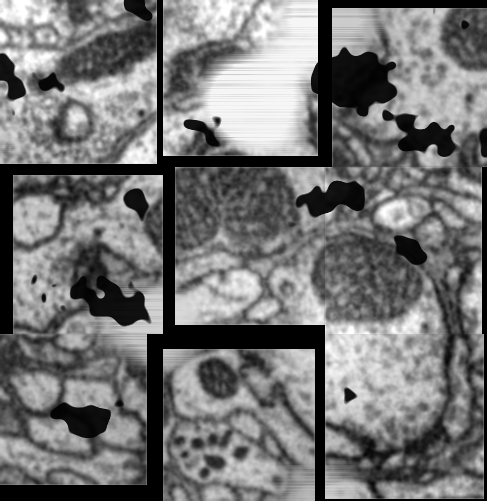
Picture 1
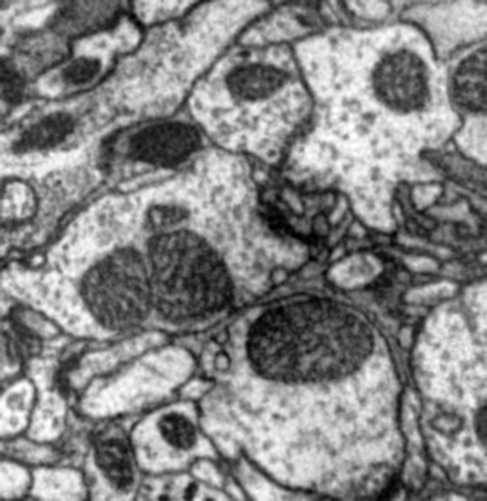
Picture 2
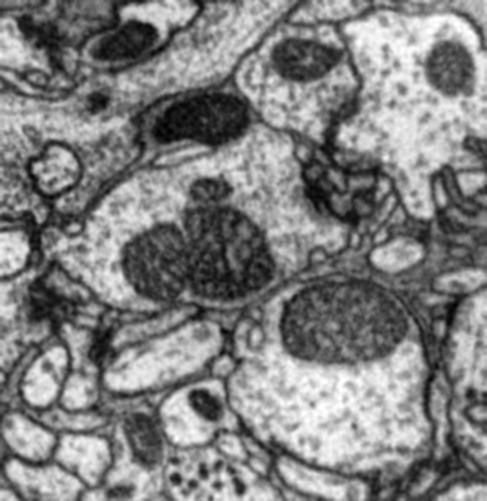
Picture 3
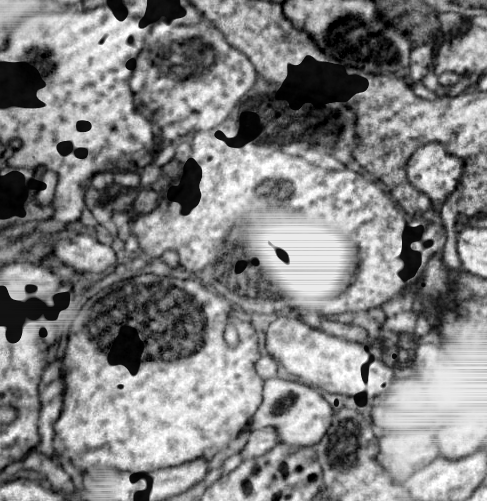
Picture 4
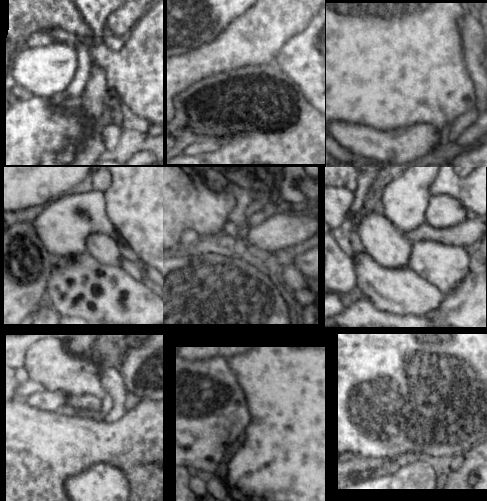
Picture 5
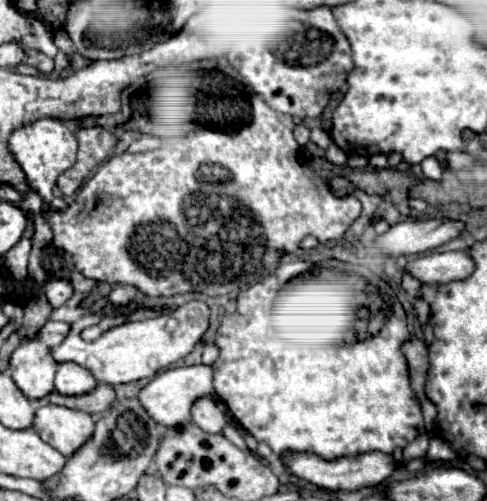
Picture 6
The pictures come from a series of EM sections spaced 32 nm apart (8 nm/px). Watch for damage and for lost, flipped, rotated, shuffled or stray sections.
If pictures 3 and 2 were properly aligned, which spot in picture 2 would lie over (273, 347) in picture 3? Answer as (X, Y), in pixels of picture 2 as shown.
(239, 369)

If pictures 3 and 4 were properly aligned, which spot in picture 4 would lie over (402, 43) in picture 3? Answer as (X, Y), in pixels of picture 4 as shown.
(84, 43)

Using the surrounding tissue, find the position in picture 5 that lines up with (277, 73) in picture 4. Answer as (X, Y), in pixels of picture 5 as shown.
(258, 58)

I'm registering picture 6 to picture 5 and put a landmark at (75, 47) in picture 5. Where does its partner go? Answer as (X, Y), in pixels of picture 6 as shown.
(23, 207)

